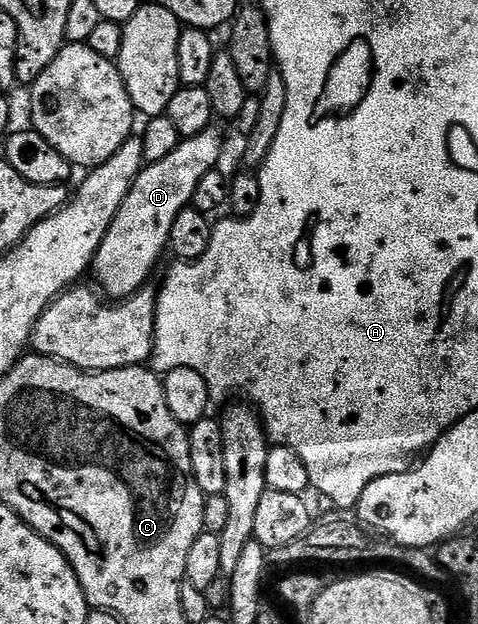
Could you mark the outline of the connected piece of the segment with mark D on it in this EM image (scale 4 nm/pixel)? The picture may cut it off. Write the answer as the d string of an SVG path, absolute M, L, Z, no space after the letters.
M209 128L198 132L198 136L180 140L164 160L147 164L141 170L126 200L122 200L122 208L118 208L118 216L114 216L114 224L110 224L96 259L92 261L91 277L96 277L95 285L109 299L129 298L149 285L152 269L168 250L170 227L174 225L178 212L191 203L194 188L198 188L202 176L221 165L220 153L223 150L223 136L216 128Z

